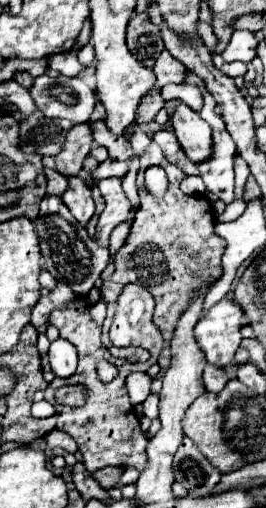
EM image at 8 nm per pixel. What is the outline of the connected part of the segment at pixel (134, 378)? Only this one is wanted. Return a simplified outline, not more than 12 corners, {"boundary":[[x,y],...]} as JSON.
{"boundary":[[146,372],[126,376],[132,406],[146,400],[152,378]]}

